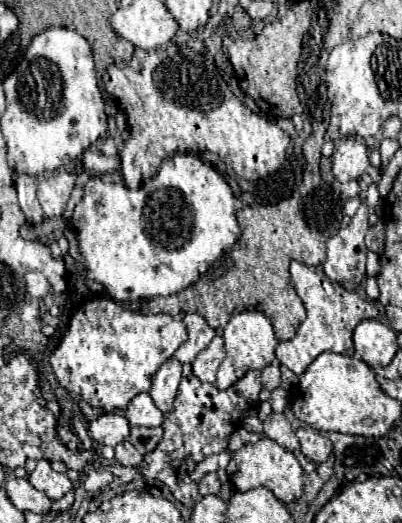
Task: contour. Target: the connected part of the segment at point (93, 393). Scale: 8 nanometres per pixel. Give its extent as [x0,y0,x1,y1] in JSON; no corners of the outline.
[50,299,188,411]

